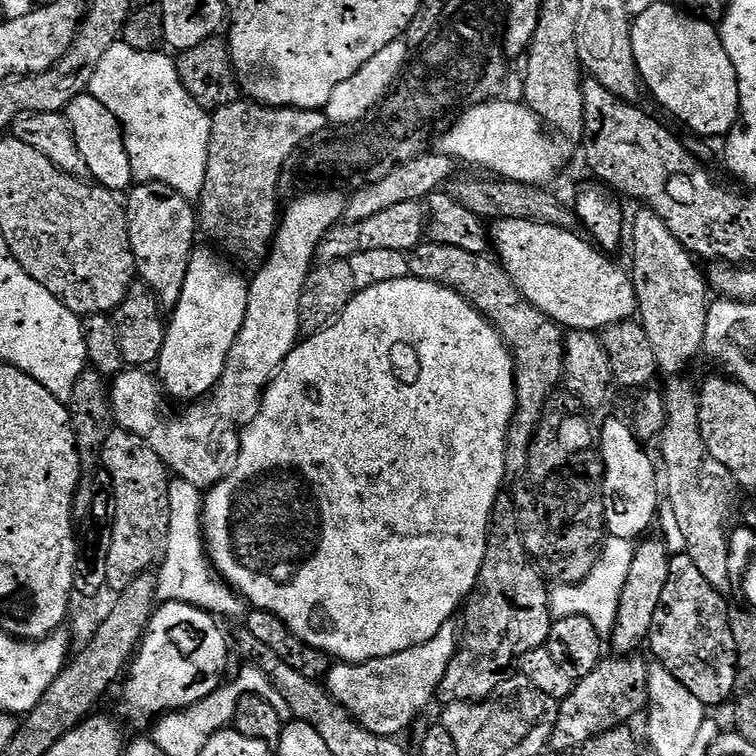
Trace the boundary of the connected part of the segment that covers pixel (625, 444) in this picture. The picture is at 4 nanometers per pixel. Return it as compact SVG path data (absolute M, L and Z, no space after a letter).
M608 420L604 429L598 432L598 448L604 455L604 480L602 488L606 496L604 522L609 537L635 541L635 536L643 537L648 527L653 527L657 519L657 509L662 501L662 492L656 489L656 468L650 457L639 444L637 433L620 420Z

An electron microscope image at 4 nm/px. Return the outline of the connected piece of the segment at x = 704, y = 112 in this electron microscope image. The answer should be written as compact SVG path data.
M665 2L662 5L651 6L650 10L638 14L632 21L632 45L634 46L634 58L636 59L636 68L640 71L641 81L652 91L652 96L658 103L662 104L666 111L673 112L686 127L692 132L697 132L700 136L721 136L727 137L729 133L737 127L741 119L742 111L740 108L740 80L736 76L736 67L732 65L732 59L727 50L724 49L724 41L721 40L719 31L709 21L699 19L671 3Z

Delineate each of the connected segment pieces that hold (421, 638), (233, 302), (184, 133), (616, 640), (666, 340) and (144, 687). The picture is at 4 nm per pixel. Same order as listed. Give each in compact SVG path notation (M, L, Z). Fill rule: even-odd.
M409 278L409 279L407 279L407 280L395 280L395 281L394 281L394 282L378 282L378 283L377 283L377 284L369 284L369 285L367 285L367 287L365 287L365 288L364 288L364 289L363 289L363 290L360 290L360 291L357 291L357 293L356 293L356 297L355 297L355 298L353 298L353 299L352 299L352 300L351 300L351 301L350 301L350 303L349 303L349 304L348 304L348 305L347 305L347 306L346 306L346 310L345 310L345 311L344 311L344 312L343 312L343 313L342 313L342 314L341 314L341 316L340 316L340 319L339 319L339 320L337 320L337 321L336 321L336 323L334 323L334 324L332 324L332 325L330 325L330 326L329 326L329 327L328 327L328 328L324 328L324 329L323 329L323 330L322 330L322 331L321 331L321 332L313 332L313 333L311 333L311 335L309 335L309 336L308 336L308 337L307 337L307 338L304 338L304 339L301 339L301 340L300 340L300 341L299 341L299 343L297 343L297 345L296 345L296 349L295 349L295 350L294 350L294 351L293 351L293 352L292 352L292 353L290 353L290 355L289 355L289 356L288 356L288 357L287 357L287 358L286 358L286 362L285 362L285 363L284 363L284 365L283 365L283 366L282 366L282 367L281 367L281 368L280 368L280 370L279 370L279 372L277 372L277 374L276 374L276 376L275 376L275 377L274 377L274 378L273 378L273 380L272 380L272 385L271 385L271 386L270 386L270 387L269 387L269 388L268 388L268 389L267 389L267 390L265 390L265 391L264 391L264 400L263 400L263 401L262 401L262 402L261 402L261 403L260 403L260 411L259 411L259 412L257 412L257 414L256 414L256 416L255 416L255 417L254 417L254 419L253 419L253 420L250 420L250 421L248 421L248 423L247 423L247 425L246 425L246 427L245 427L245 428L244 428L244 429L243 429L243 432L242 432L242 437L241 437L241 448L240 448L240 457L239 457L239 458L238 458L238 462L237 462L237 463L236 463L236 465L235 465L235 466L234 466L234 470L233 470L233 471L232 471L232 472L231 472L231 473L230 473L230 475L228 475L228 477L226 477L226 479L225 479L225 480L223 480L223 481L222 481L222 482L221 482L221 484L215 484L215 486L214 486L214 487L213 487L213 488L210 488L210 489L207 489L207 492L206 492L206 495L205 495L205 496L204 496L204 508L205 508L205 524L204 524L204 530L205 530L205 533L206 533L206 547L207 547L207 549L208 549L208 551L209 551L209 553L210 553L210 555L211 555L211 557L212 557L212 563L213 563L213 565L214 565L214 567L215 567L215 569L216 569L216 571L217 571L217 572L219 572L219 573L220 573L220 575L221 575L221 576L223 576L223 577L224 577L224 579L225 579L225 580L227 580L227 581L228 581L228 583L229 583L229 584L231 584L231 585L232 585L232 587L233 587L233 588L235 588L235 589L236 589L236 591L237 591L237 592L239 592L239 593L240 593L240 595L241 595L241 596L243 596L243 597L244 597L244 599L245 599L245 600L247 600L247 601L248 601L248 603L249 603L249 605L251 605L251 607L252 607L252 608L253 608L253 609L256 609L256 610L259 610L259 611L262 611L262 612L269 612L269 613L270 613L270 614L274 614L274 615L275 615L275 616L277 616L277 617L278 617L278 618L282 618L282 622L286 622L286 626L290 626L290 630L291 630L291 631L292 631L292 633L293 633L293 634L294 634L294 635L296 635L296 636L297 636L297 637L298 637L298 638L302 638L302 642L306 642L306 643L307 643L307 644L309 644L309 645L310 645L310 646L314 646L314 647L315 647L315 648L317 648L317 649L318 649L318 650L322 650L322 651L323 651L323 652L324 652L324 653L325 653L325 654L326 654L326 655L328 655L328 657L330 657L330 658L331 658L331 659L332 659L332 660L333 660L333 661L336 661L336 662L343 662L343 663L345 663L345 664L365 664L365 662L367 662L367 661L368 661L368 660L373 660L373 659L374 659L374 658L386 658L386 657L387 657L387 656L389 656L389 655L390 655L390 654L398 654L398 653L399 653L399 652L401 652L401 651L402 651L402 650L410 650L410 649L411 649L411 648L413 648L413 647L414 647L414 646L418 646L418 645L419 645L419 644L421 644L421 643L422 643L422 642L430 642L430 641L431 641L431 640L433 640L433 639L434 639L434 638L435 638L435 636L436 636L436 635L437 635L437 634L438 634L438 630L442 630L442 626L443 626L443 625L444 625L444 624L446 624L446 623L449 623L449 621L451 621L451 620L452 620L452 619L453 619L453 617L452 617L452 615L454 615L454 614L455 614L455 612L456 612L456 611L458 611L458 610L459 610L459 608L460 608L460 611L461 611L461 608L462 608L462 605L463 605L463 604L464 604L464 603L465 603L465 601L467 601L467 600L468 600L468 599L469 599L469 597L471 597L471 595L472 595L472 593L473 593L473 591L474 591L474 589L475 589L475 586L476 586L476 581L477 581L477 580L479 580L479 579L480 579L480 577L481 577L481 574L480 574L480 571L481 571L481 570L482 570L482 562L483 562L483 561L484 561L484 559L485 559L485 558L486 558L486 546L487 546L487 545L488 545L488 525L489 525L489 524L491 524L491 523L492 523L492 511L493 511L493 510L494 510L494 506L495 506L495 505L496 505L496 500L497 500L497 498L499 498L499 496L501 496L501 494L502 494L502 489L503 489L503 488L500 488L500 487L502 487L502 486L503 486L503 484L504 484L504 480L505 480L505 481L506 481L506 452L507 452L507 450L508 450L508 427L509 427L509 426L511 426L511 425L512 425L512 416L513 416L513 415L514 415L514 414L515 414L515 412L516 412L516 361L515 361L515 360L514 360L514 359L513 359L513 356L512 356L512 353L511 353L511 351L510 351L510 349L509 349L509 347L508 347L508 345L507 345L507 344L506 344L506 343L505 343L505 340L504 340L504 338L503 338L503 336L501 336L501 334L500 334L500 331L498 331L498 329L496 329L496 327L495 327L495 325L493 325L493 324L492 324L492 323L491 323L491 321L489 321L489 320L488 320L488 319L487 319L487 317L485 317L485 316L484 316L484 315L483 315L483 313L481 313L481 312L480 312L480 311L479 311L479 309L477 309L477 308L476 308L476 307L474 307L474 305L473 305L473 304L472 304L472 303L471 303L471 302L469 302L469 301L468 301L468 300L467 300L467 299L466 299L466 298L462 298L462 297L461 297L461 296L460 296L460 295L458 295L458 293L456 293L456 292L455 292L455 291L454 291L454 290L450 290L450 289L449 289L449 288L443 288L443 286L442 286L442 285L440 285L440 284L435 284L435 283L434 283L434 282L430 282L430 281L429 281L429 280L418 280L418 279L415 279L415 278Z
M197 247L192 254L180 303L175 305L176 313L171 313L168 337L158 361L164 390L183 402L195 402L209 395L224 377L230 350L240 337L248 310L249 281L220 264L221 253L208 248Z
M123 42L112 44L91 69L92 81L87 81L86 88L94 98L108 104L120 120L135 179L165 184L183 196L196 198L208 181L208 163L214 148L212 118L188 92L177 61L162 53L134 50Z
M645 539L644 545L637 547L633 554L633 565L622 588L621 602L618 604L616 624L610 633L613 653L632 654L637 651L639 644L643 645L650 634L650 626L654 622L654 614L658 610L658 602L662 602L662 590L666 590L666 582L670 578L669 553L663 539Z
M640 210L636 221L630 224L630 244L636 251L636 272L631 273L636 286L638 320L643 324L654 354L660 363L660 372L680 376L688 363L704 351L706 318L710 307L710 284L700 273L697 257L674 238L670 226L651 210Z
M161 603L152 614L152 621L123 681L125 702L136 712L155 717L157 714L189 708L194 702L218 691L226 680L224 671L228 668L228 644L230 648L229 637L228 640L224 637L220 624L221 621L212 613L189 604Z

